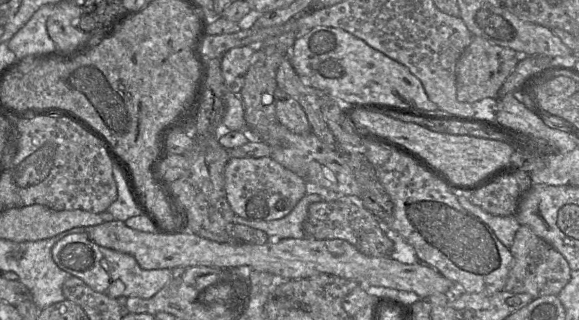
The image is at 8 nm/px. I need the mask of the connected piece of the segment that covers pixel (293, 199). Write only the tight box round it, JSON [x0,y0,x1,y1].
[224,156,306,220]

